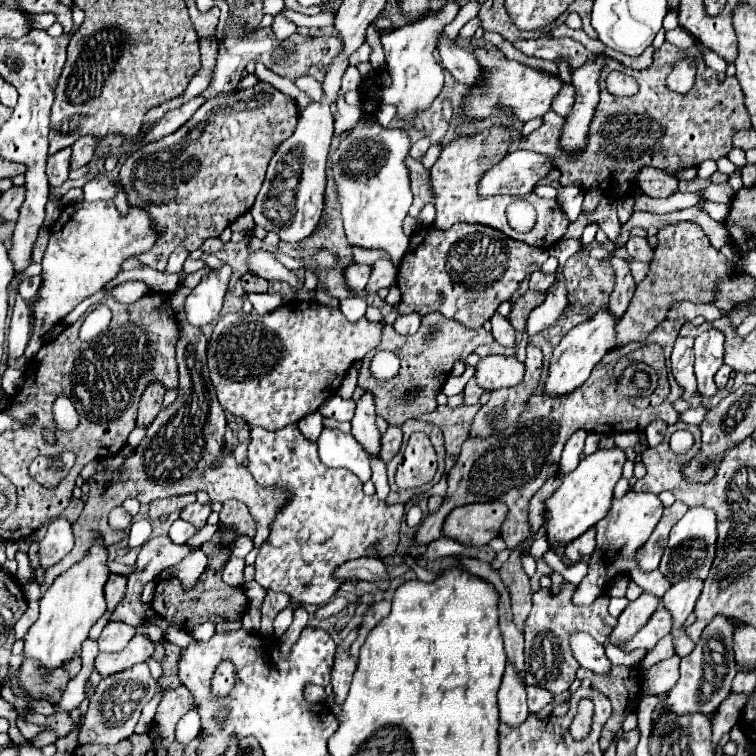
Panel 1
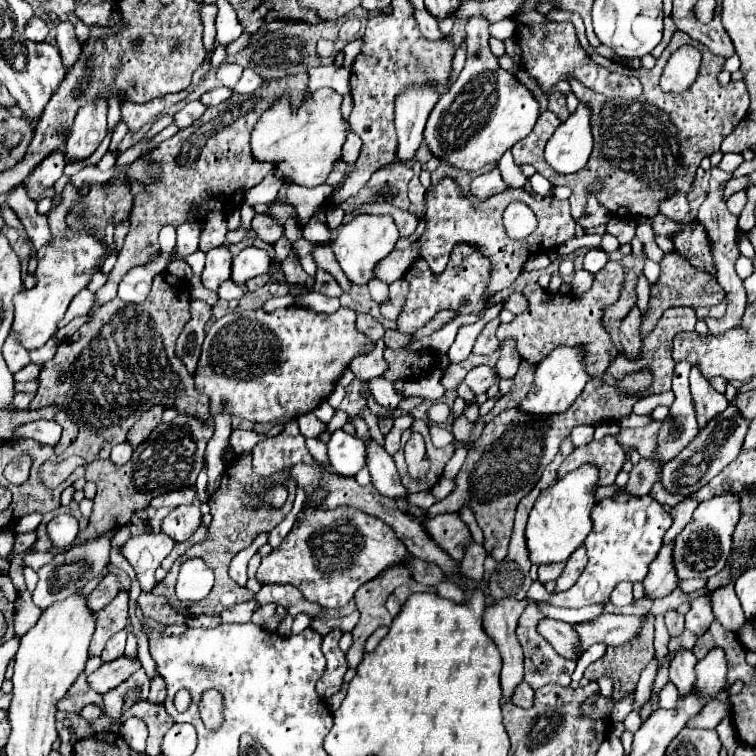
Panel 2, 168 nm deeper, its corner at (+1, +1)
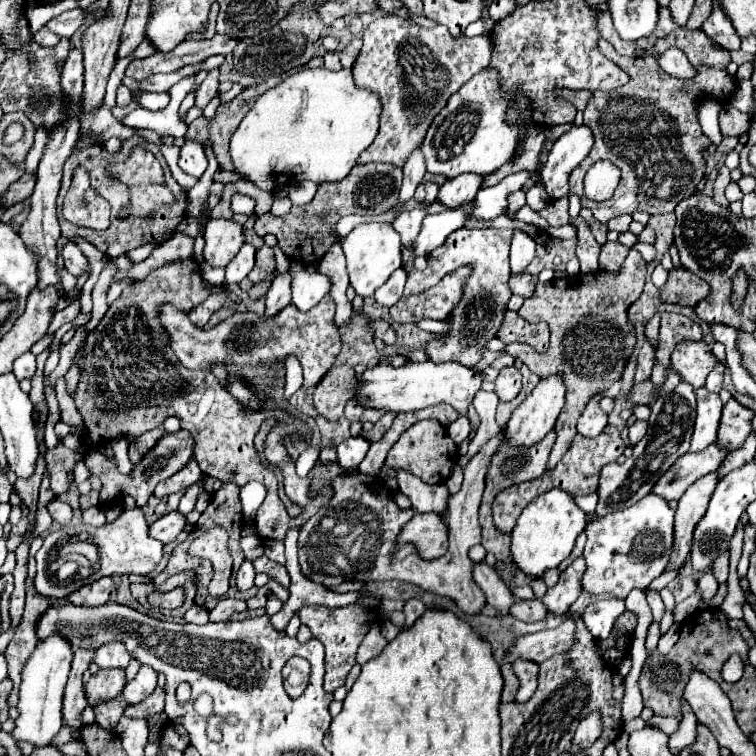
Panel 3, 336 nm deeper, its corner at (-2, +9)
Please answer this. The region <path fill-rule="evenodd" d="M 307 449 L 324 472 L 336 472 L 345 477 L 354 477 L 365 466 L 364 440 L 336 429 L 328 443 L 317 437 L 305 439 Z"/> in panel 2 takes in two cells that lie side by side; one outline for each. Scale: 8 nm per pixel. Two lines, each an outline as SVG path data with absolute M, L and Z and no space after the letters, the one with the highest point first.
M336 429L328 439L327 462L333 472L345 477L354 477L365 466L364 440Z
M308 437L305 439L307 449L317 461L317 464L322 467L324 472L333 472L333 467L327 462L327 444L320 441L317 437Z

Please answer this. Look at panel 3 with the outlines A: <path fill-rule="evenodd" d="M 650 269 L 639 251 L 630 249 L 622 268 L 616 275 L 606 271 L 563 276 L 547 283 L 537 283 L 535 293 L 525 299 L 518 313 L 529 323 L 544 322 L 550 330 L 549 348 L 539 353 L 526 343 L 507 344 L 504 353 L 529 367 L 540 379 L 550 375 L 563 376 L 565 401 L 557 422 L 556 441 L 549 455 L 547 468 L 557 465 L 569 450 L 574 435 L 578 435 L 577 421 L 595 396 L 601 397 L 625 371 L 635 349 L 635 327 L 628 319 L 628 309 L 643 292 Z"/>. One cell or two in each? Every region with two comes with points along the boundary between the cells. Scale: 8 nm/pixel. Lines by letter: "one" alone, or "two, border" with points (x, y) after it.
A: one

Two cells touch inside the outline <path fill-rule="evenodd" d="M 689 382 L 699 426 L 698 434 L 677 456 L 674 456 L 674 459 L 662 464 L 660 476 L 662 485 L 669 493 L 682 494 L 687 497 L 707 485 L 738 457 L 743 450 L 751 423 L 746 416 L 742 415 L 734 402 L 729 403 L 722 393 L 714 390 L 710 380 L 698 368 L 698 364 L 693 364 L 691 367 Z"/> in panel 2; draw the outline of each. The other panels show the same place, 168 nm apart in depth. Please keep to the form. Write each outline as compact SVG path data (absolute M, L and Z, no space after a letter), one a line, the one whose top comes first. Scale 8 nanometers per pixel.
M693 364L689 374L691 395L694 401L697 423L699 428L704 427L707 421L728 408L729 402L722 393L712 387L710 380L703 375L698 364Z
M730 402L725 411L718 413L713 419L707 421L704 427L699 428L694 439L690 440L690 443L687 443L674 459L662 464L660 476L662 485L669 493L687 497L700 490L742 452L750 423L751 421L742 415L734 402Z

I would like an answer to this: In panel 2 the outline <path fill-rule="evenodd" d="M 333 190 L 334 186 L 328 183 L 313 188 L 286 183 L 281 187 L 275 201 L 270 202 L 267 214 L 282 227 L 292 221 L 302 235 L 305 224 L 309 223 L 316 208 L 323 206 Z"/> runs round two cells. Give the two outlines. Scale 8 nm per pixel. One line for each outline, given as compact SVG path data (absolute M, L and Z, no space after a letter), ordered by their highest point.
M286 183L281 187L275 200L286 200L294 205L302 223L308 224L316 208L323 206L324 202L332 195L333 190L334 186L328 185L328 183L313 188Z
M286 200L270 202L267 214L272 217L272 221L275 221L278 225L282 225L282 227L285 227L286 224L292 221L296 225L296 228L298 228L299 234L302 235L305 224L300 220L296 207Z

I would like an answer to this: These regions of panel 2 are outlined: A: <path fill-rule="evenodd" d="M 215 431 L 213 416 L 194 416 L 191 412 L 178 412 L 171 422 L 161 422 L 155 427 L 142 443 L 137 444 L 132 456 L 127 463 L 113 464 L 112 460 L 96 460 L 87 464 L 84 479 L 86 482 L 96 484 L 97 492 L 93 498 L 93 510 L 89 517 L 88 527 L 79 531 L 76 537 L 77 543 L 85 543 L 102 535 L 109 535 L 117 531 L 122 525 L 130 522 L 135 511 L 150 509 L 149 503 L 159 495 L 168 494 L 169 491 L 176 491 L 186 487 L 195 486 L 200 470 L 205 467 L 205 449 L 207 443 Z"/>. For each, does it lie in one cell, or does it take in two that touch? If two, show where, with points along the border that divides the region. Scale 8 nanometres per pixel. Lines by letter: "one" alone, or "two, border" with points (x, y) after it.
A: one

